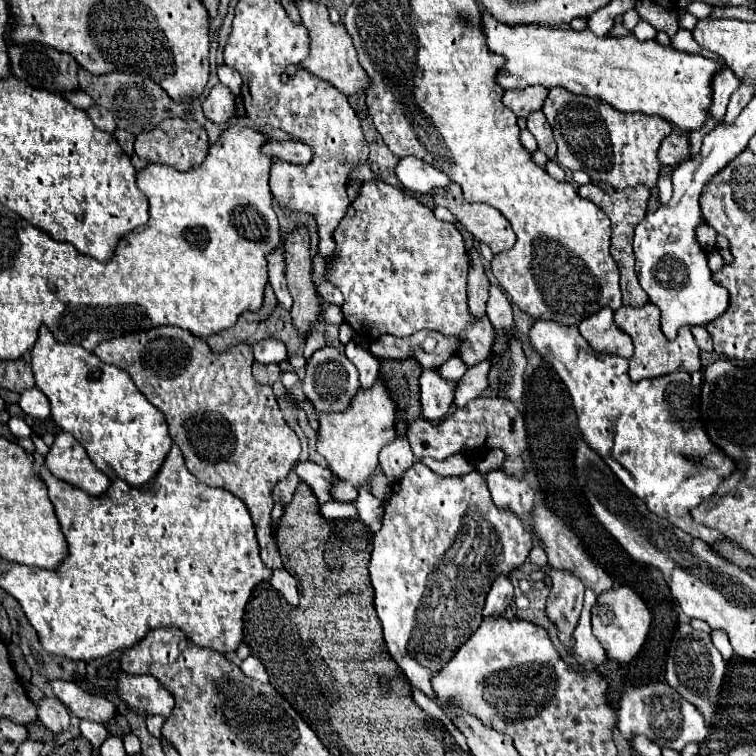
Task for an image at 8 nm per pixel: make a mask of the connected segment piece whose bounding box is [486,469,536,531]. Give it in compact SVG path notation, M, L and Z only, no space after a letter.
M502 469L490 471L486 475L486 481L496 507L502 511L512 511L532 531L532 511L536 505L534 489L524 481L504 475Z

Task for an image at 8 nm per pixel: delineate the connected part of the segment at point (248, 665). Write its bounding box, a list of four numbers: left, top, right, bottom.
[240,657,268,683]

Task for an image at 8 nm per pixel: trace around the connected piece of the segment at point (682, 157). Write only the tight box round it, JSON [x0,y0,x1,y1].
[658,131,690,167]

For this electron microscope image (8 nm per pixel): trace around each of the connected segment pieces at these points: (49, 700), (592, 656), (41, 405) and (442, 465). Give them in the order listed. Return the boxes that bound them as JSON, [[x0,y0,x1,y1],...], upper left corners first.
[[34,697,70,733],[572,591,606,665],[20,387,50,419],[420,455,474,477]]

